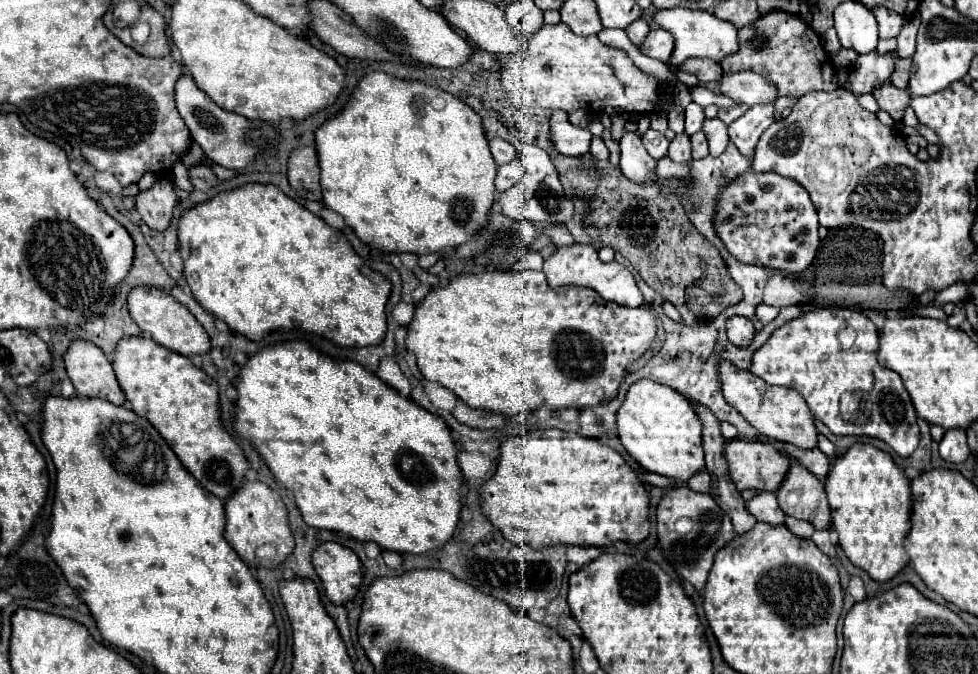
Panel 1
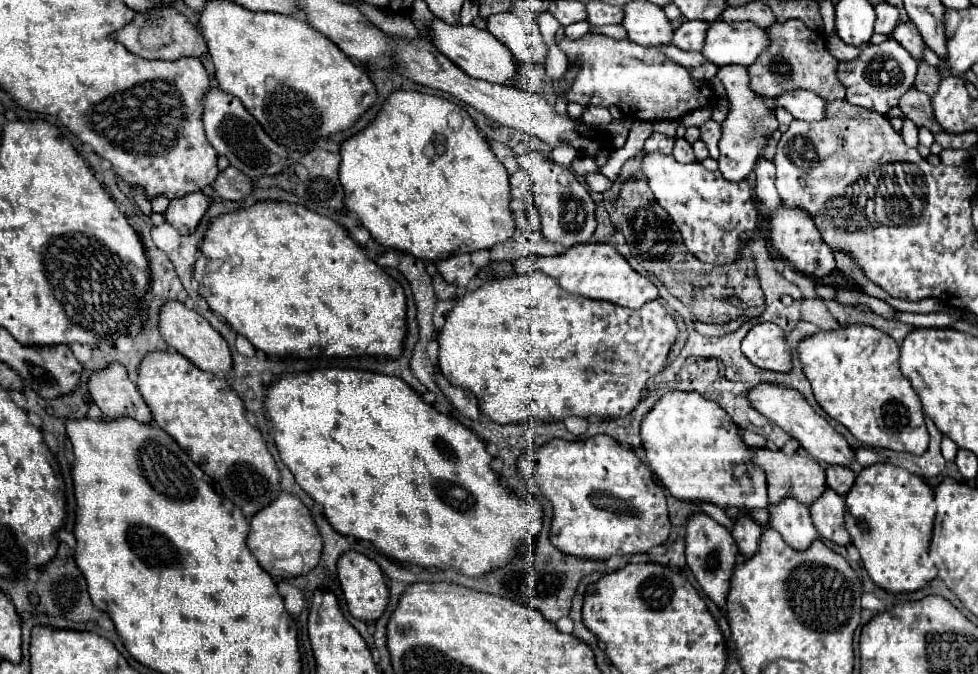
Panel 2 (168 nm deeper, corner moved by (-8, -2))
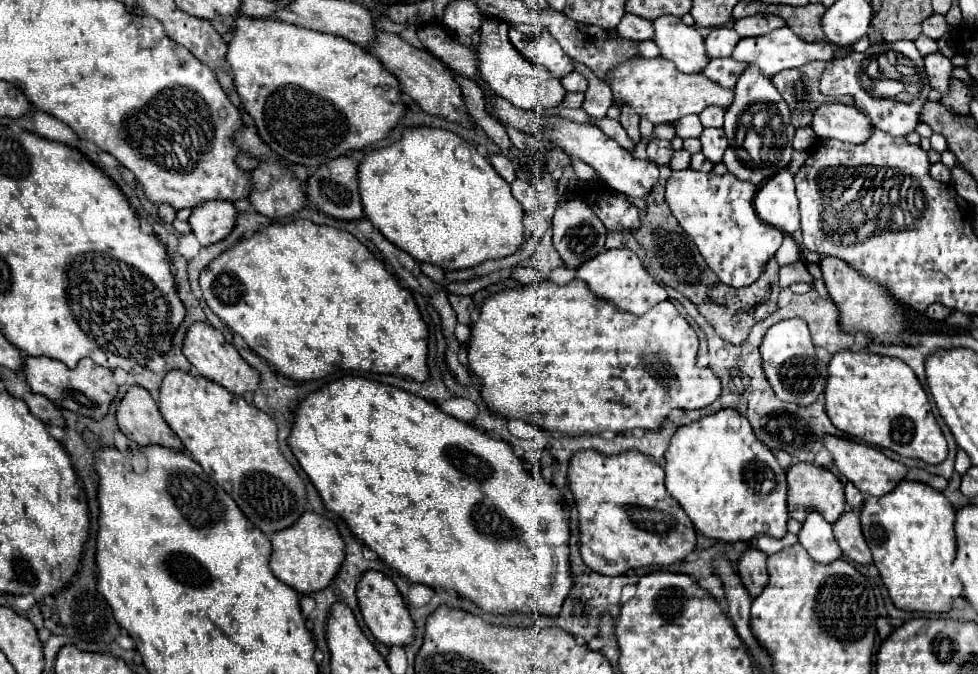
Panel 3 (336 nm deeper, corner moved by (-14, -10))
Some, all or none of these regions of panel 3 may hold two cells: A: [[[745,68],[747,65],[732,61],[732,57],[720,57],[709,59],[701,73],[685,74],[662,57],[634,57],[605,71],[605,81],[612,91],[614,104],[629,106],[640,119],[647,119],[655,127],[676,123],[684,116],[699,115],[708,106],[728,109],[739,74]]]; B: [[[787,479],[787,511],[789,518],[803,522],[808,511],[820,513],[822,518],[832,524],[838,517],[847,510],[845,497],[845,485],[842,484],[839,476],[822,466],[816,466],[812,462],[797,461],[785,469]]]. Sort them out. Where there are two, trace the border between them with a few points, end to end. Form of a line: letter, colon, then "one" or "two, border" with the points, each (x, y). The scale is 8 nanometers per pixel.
A: two, border (701, 73), (719, 85), (732, 90)
B: one

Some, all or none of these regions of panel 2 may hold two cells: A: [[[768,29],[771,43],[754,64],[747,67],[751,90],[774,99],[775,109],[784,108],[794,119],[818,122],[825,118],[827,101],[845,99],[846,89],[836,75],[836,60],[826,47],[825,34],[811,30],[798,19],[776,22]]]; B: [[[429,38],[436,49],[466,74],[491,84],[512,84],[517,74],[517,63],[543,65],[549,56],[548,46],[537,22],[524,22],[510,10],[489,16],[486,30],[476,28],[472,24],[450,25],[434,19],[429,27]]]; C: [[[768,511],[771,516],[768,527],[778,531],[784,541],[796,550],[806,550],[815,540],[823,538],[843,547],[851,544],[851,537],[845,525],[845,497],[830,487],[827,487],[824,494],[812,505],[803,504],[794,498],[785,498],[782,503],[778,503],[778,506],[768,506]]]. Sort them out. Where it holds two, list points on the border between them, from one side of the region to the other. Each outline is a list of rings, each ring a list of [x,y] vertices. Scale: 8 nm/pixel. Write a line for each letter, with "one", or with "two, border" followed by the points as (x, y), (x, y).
A: two, border (774, 99), (790, 90), (808, 89), (827, 100)
B: two, border (487, 28), (509, 50), (517, 62)
C: two, border (809, 505), (811, 521), (817, 529), (819, 538)

